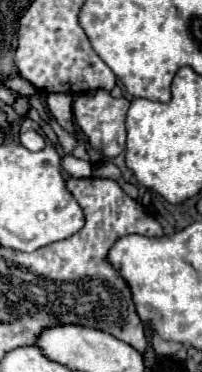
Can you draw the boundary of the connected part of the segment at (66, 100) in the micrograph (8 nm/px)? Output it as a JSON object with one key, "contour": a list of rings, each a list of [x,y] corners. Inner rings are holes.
{"contour":[[[50,93],[46,97],[47,108],[51,116],[70,133],[74,133],[72,101],[74,97],[70,93]]]}

